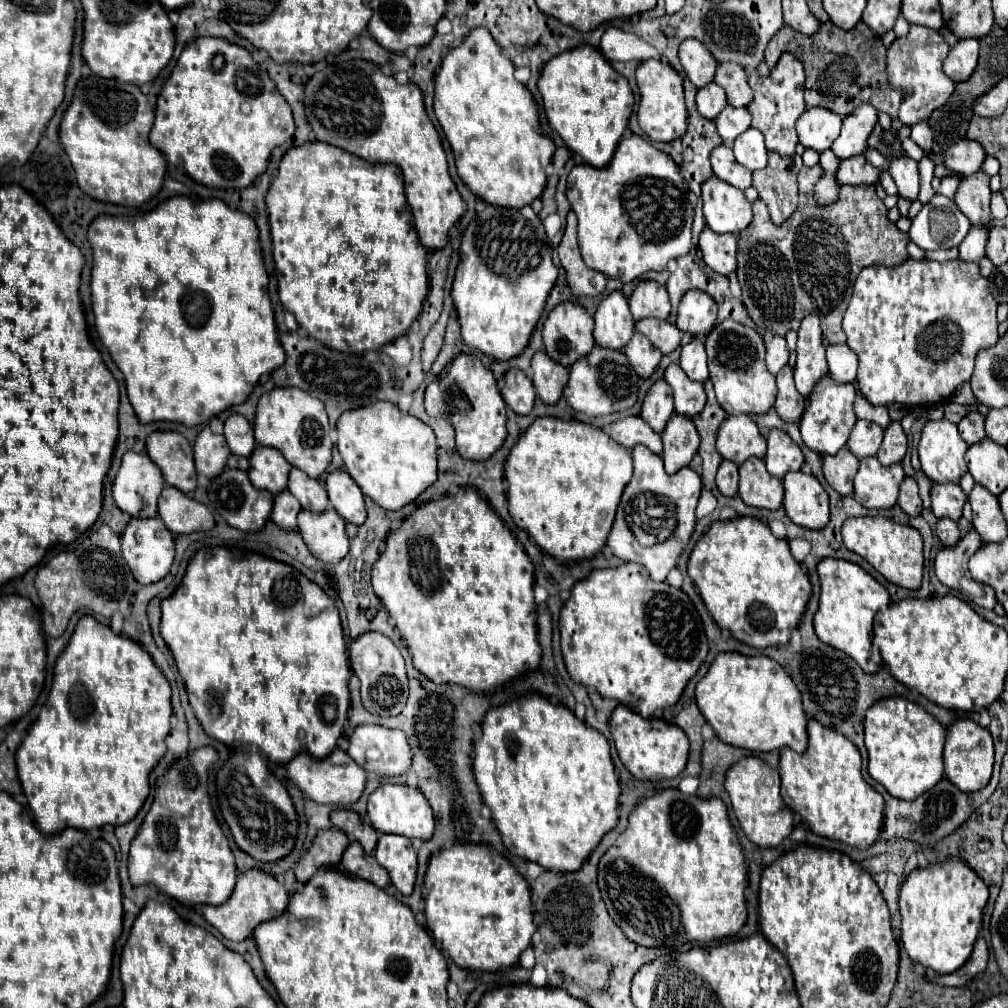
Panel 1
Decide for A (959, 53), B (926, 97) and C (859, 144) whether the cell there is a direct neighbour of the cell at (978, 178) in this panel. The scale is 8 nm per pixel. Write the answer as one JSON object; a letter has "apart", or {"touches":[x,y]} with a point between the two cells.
{"A":"apart","B":"apart","C":"apart"}

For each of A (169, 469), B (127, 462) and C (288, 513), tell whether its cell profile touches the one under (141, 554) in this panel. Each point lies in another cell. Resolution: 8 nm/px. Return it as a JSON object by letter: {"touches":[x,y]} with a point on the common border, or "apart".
{"A":"apart","B":{"touches":[144,517]},"C":"apart"}

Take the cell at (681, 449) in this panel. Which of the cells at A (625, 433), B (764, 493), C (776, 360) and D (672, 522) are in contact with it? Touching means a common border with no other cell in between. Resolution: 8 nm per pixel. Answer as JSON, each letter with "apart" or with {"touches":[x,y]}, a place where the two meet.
{"A":{"touches":[661,444]},"B":"apart","C":"apart","D":{"touches":[669,472]}}

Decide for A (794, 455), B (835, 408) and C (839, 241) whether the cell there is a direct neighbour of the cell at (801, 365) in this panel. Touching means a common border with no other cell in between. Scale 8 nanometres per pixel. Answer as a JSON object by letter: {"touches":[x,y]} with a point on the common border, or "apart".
{"A":"apart","B":{"touches":[815,384]},"C":{"touches":[818,319]}}

